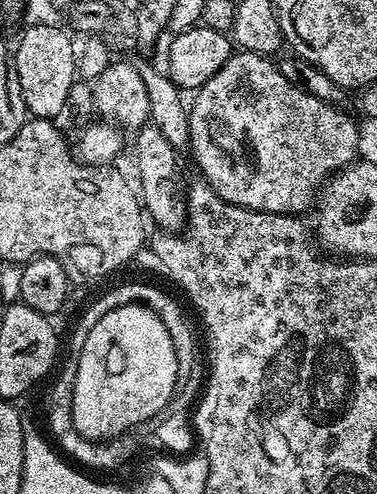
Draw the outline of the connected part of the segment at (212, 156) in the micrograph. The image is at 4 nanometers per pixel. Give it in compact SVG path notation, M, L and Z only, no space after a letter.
M235 50L231 54L230 59L216 73L212 73L212 77L208 77L208 81L199 87L193 96L194 104L190 103L188 107L190 121L190 152L198 162L198 167L202 170L201 178L209 183L210 187L224 201L228 201L237 207L247 207L253 211L263 211L264 213L276 213L277 215L297 216L298 211L306 211L315 206L316 196L319 194L320 188L335 171L341 171L349 163L355 162L358 154L357 141L359 124L353 123L348 116L342 112L341 106L328 103L326 100L316 97L312 93L308 93L305 87L298 87L292 81L288 81L288 77L284 77L284 73L280 73L280 69L267 56L258 55L254 51Z

